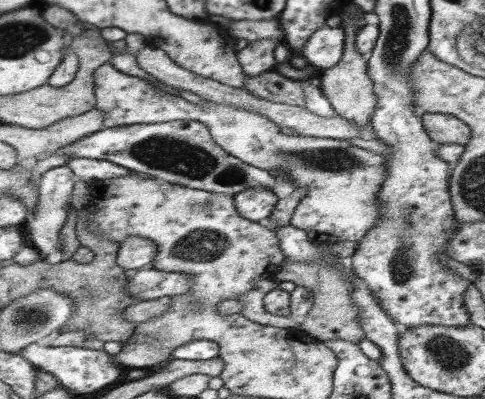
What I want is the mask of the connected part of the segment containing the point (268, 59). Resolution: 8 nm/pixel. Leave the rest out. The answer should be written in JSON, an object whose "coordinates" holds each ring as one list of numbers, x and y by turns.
{"coordinates":[[259,39,249,42,245,48,237,53,237,59,242,64,242,71,247,77,257,76,272,70,275,66,273,50,280,41,275,39]]}

